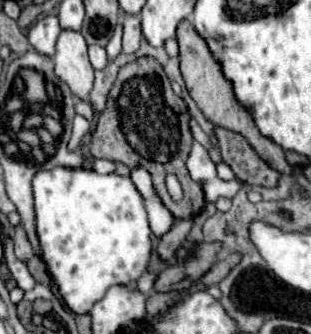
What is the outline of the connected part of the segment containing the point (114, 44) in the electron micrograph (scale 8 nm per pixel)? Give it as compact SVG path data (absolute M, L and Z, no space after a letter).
M119 22L117 28L115 28L115 32L113 32L113 36L111 36L111 40L109 40L109 44L105 46L109 60L113 60L113 58L121 52L121 34L123 34L123 26L121 26L121 22Z

